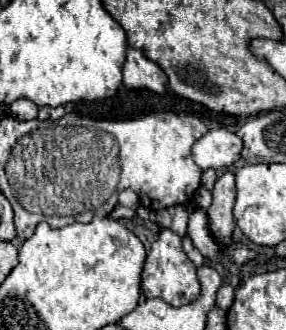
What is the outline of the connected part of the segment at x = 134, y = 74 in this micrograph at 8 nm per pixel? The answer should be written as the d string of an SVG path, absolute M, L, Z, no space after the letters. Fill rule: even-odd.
M130 47L124 63L124 85L128 89L148 89L162 95L168 91L168 77L154 61Z

